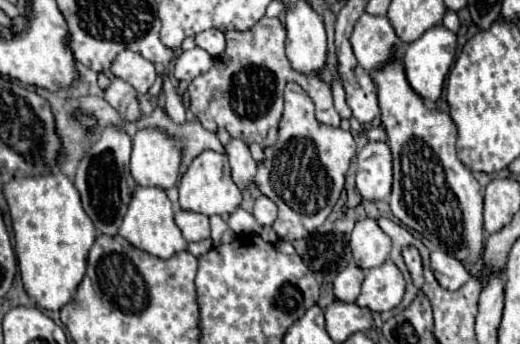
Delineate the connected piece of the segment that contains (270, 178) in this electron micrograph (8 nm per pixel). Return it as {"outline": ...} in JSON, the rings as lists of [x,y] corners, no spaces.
{"outline":[[[288,83],[284,93],[286,105],[280,123],[280,135],[274,147],[266,147],[266,159],[258,165],[254,183],[278,205],[274,231],[284,241],[296,241],[316,231],[332,213],[348,171],[350,159],[356,155],[356,143],[350,131],[322,127],[314,117],[310,97],[296,85]]]}

